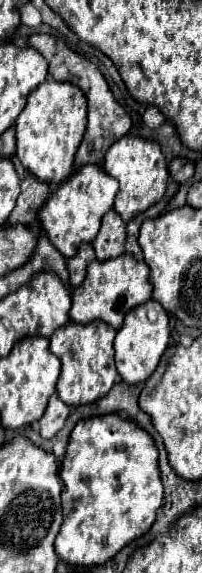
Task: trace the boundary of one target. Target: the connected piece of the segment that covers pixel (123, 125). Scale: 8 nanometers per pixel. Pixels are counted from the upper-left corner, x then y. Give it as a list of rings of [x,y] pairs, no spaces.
[[[33,34],[29,36],[29,46],[33,46],[49,64],[49,76],[53,80],[59,80],[59,82],[71,82],[71,84],[77,84],[85,98],[87,98],[87,132],[83,136],[83,142],[75,154],[75,170],[81,168],[83,164],[99,164],[105,156],[105,152],[111,148],[111,144],[119,138],[123,138],[129,128],[131,128],[131,118],[129,114],[115,102],[105,78],[101,76],[99,68],[95,64],[91,64],[89,60],[81,58],[79,54],[75,54],[73,50],[67,48],[67,44],[55,36],[49,36],[49,34]]]

